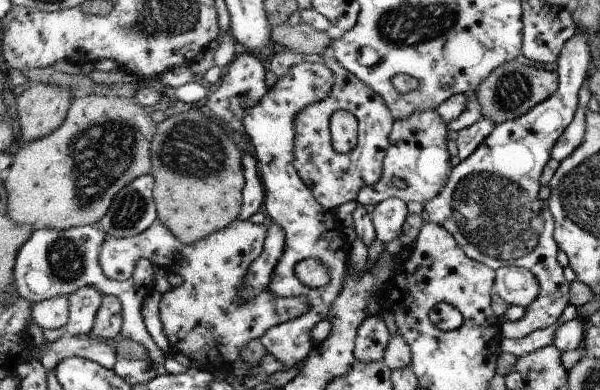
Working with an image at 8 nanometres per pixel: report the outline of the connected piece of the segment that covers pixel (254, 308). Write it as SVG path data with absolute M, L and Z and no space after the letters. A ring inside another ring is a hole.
M240 220L239 222L234 222L233 225L226 226L225 229L218 230L217 233L211 233L209 237L205 237L201 241L195 241L193 244L184 245L163 223L155 222L155 224L149 226L147 230L140 232L132 237L116 237L106 233L106 240L101 248L101 265L102 270L107 276L115 281L127 281L132 277L133 270L135 268L136 262L141 258L146 258L150 262L155 262L159 268L162 268L165 271L171 272L173 274L182 276L183 284L181 286L175 287L172 291L168 291L162 294L160 302L160 319L164 328L164 333L169 339L171 352L179 352L184 354L189 358L193 367L205 370L211 374L214 374L215 368L221 368L221 364L225 362L231 362L239 356L239 350L253 338L261 338L269 329L277 326L279 323L284 323L302 314L305 314L310 309L310 304L305 297L285 297L281 298L275 296L273 292L269 291L268 288L261 294L257 295L255 298L248 299L247 301L242 300L242 290L245 289L245 284L247 282L247 274L253 265L253 262L257 260L263 252L265 252L265 232L268 232L265 228L265 224L253 224L253 222L247 220Z

